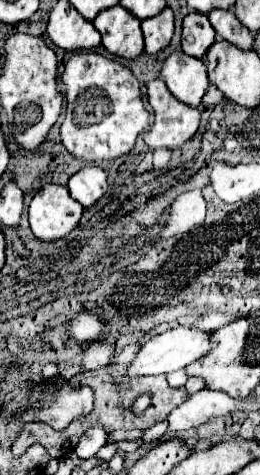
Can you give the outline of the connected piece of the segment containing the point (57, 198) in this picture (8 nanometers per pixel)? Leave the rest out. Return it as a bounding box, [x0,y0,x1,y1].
[29,186,83,242]

